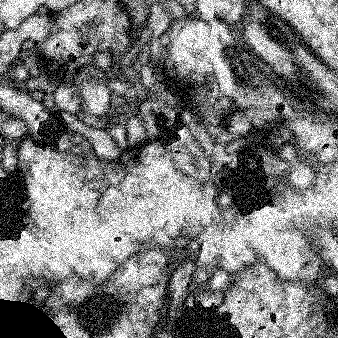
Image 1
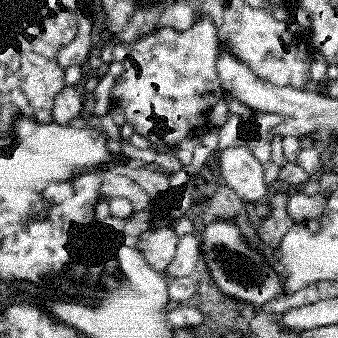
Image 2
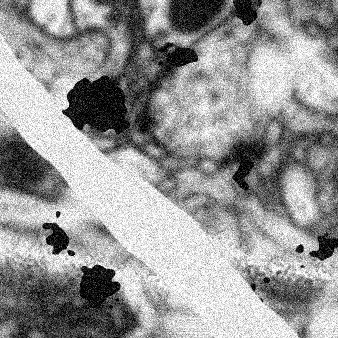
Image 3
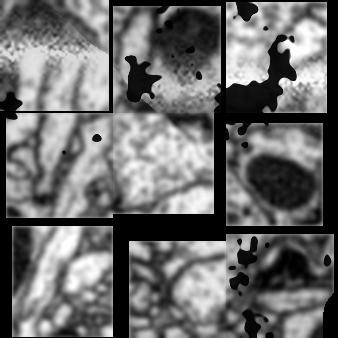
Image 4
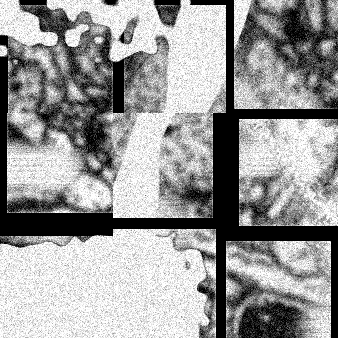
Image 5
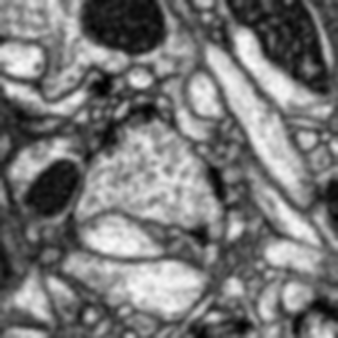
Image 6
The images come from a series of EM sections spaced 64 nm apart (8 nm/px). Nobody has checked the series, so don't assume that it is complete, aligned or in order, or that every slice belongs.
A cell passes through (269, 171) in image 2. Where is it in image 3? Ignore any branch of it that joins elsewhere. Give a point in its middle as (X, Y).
(327, 191)

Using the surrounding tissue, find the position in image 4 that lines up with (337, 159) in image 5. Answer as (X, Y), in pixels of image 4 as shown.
(182, 315)

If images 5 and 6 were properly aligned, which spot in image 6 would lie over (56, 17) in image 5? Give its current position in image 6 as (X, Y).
(11, 135)

